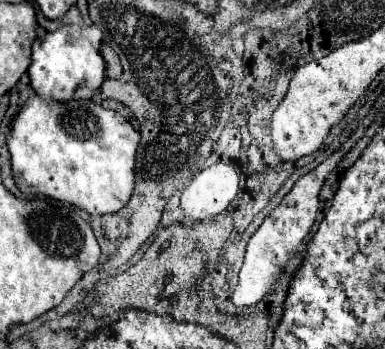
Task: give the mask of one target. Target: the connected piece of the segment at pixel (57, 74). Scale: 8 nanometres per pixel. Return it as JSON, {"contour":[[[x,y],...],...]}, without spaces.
{"contour":[[[62,26],[56,32],[46,32],[32,44],[32,64],[28,68],[30,86],[38,96],[48,102],[66,102],[66,100],[92,100],[104,82],[106,62],[102,54],[90,44],[82,34],[80,26]]]}

